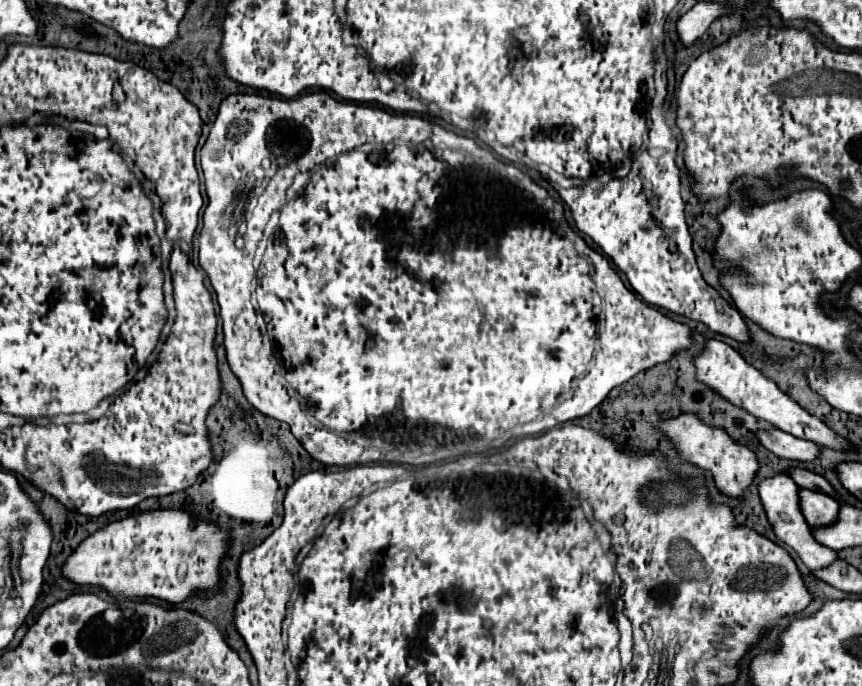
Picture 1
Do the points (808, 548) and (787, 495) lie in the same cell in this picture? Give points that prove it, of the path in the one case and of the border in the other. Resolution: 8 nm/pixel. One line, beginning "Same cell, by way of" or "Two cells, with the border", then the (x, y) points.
Same cell, by way of (799, 521)

